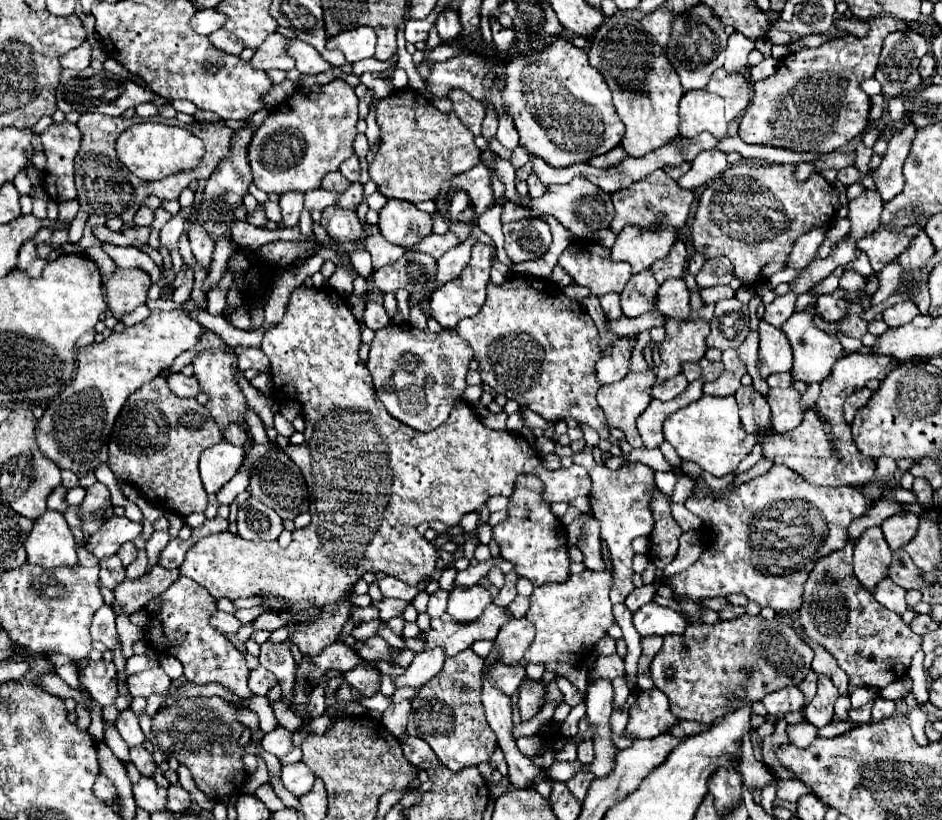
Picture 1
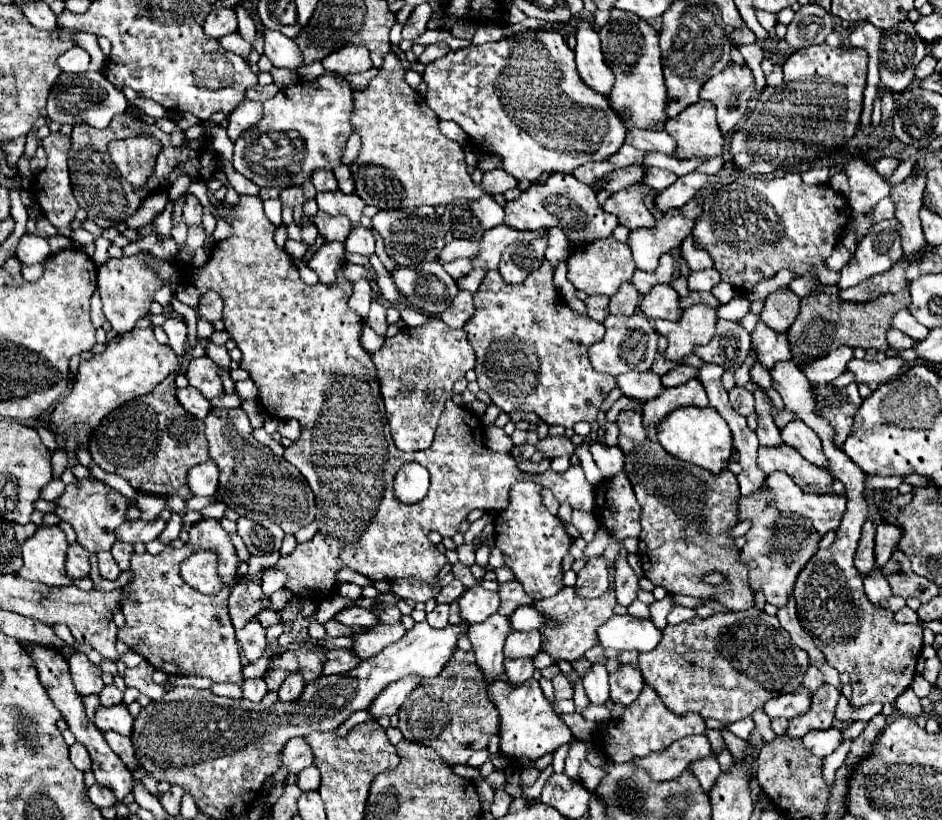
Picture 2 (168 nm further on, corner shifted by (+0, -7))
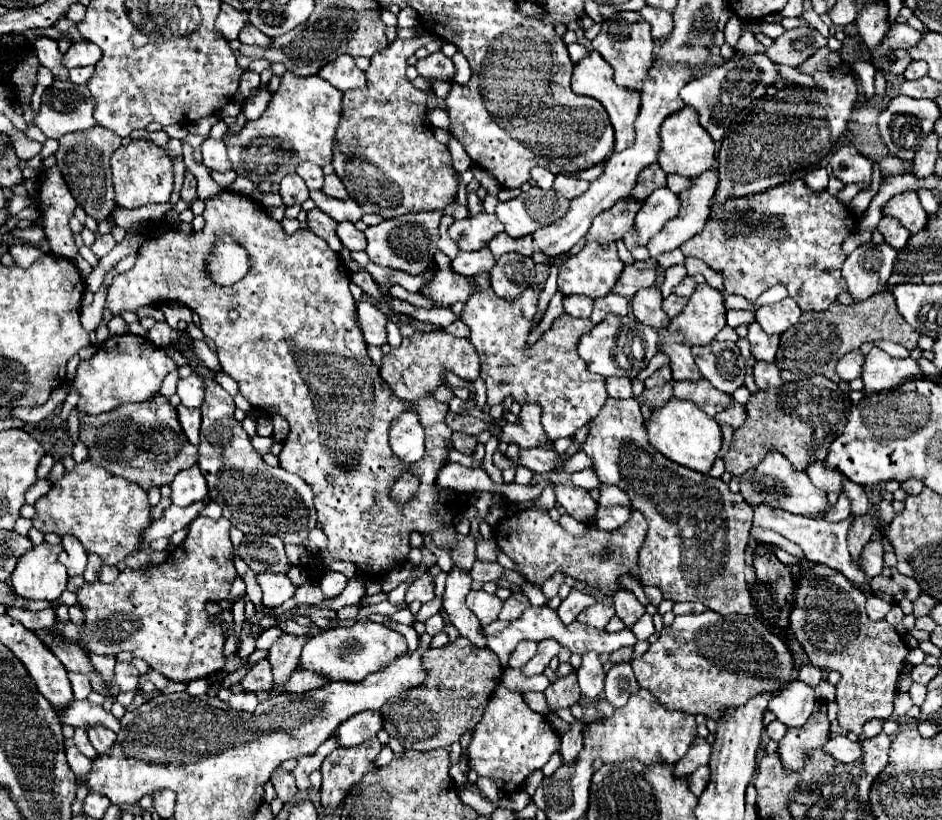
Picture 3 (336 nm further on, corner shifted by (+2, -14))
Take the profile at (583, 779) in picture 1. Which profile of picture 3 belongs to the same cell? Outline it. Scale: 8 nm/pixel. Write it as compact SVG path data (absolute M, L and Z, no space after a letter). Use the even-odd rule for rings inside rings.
M574 722L570 726L570 730L560 736L560 740L562 740L562 748L560 748L562 762L568 766L574 764L578 754L582 752L582 732L584 732L584 726L580 722Z

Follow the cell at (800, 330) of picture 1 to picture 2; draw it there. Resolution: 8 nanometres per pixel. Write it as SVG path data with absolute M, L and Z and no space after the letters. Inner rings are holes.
M842 345L836 351L832 351L830 355L822 357L822 359L816 359L812 363L800 365L800 367L802 367L802 371L806 373L806 377L812 383L830 383L830 381L834 381L838 375L842 375L846 371L848 361L854 357L852 353L854 353L852 347Z

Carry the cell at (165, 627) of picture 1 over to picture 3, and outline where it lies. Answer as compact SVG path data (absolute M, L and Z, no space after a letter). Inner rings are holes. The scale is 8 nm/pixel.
M196 518L190 526L188 538L168 554L168 558L162 564L148 562L142 568L124 568L116 582L104 584L104 582L86 582L78 592L78 602L84 608L86 624L78 628L76 624L56 624L52 630L54 634L64 634L64 638L78 642L82 640L82 646L88 648L88 652L94 654L112 654L116 656L120 650L132 652L136 658L142 658L150 668L164 674L166 678L174 682L188 682L196 678L208 678L222 670L226 666L226 654L224 654L224 642L226 634L222 624L216 620L216 616L210 616L206 612L206 604L218 604L220 600L226 600L232 588L236 574L234 560L232 560L232 542L228 536L230 522L226 518L210 520L210 518Z

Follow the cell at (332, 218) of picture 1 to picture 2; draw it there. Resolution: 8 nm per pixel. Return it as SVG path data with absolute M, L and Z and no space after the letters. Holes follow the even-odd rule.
M318 211L312 217L304 215L302 221L300 221L300 225L304 225L308 221L312 221L316 225L316 229L318 229L318 233L320 233L320 237L324 241L340 241L340 243L344 243L346 237L348 237L348 233L350 233L350 227L352 227L350 219L346 219L342 215L332 217L332 215L326 215L324 211Z

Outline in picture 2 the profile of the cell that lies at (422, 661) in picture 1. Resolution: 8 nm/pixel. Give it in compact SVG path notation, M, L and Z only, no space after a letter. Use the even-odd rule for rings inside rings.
M416 675L392 683L390 687L386 687L386 691L382 691L382 695L378 695L378 699L374 699L374 705L368 707L370 715L374 719L380 719L382 715L392 717L398 711L398 707L404 703L404 699L410 695L410 691L416 689L418 685L420 685L420 677Z

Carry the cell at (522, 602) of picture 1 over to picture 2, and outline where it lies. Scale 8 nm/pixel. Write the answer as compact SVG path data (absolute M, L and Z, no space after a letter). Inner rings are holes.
M494 613L486 621L470 623L468 627L468 639L472 643L476 663L482 669L486 683L492 683L504 671L502 647L506 635L510 633L510 619Z

